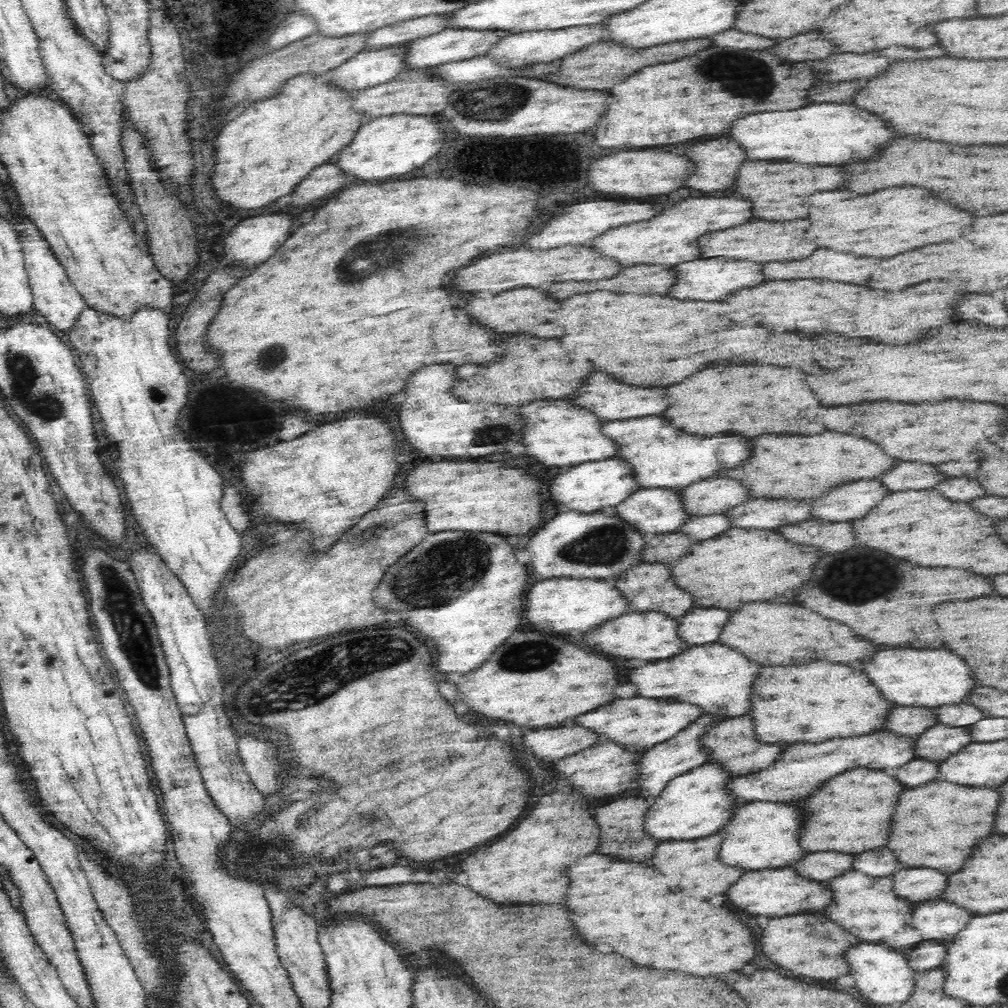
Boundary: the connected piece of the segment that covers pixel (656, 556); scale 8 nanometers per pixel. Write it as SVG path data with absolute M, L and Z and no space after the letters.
M678 533L645 535L644 545L638 557L642 563L672 564L681 556L684 548L688 548L688 544L692 544L690 539Z

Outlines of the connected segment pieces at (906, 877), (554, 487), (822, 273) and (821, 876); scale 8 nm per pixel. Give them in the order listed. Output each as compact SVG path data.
M926 868L914 870L898 870L890 874L894 895L910 904L936 899L940 896L940 888L944 888L946 876L940 872L932 872Z
M616 457L577 464L568 467L566 474L560 474L548 482L548 500L554 508L576 510L585 515L592 514L606 506L616 506L629 493L636 491L629 477L628 467Z
M814 250L810 256L792 262L768 262L760 272L764 280L798 280L818 278L832 282L864 284L864 276L876 266L876 258L858 258L842 252Z
M814 852L798 858L792 866L798 876L806 880L830 880L832 876L844 874L852 864L852 856L840 852Z

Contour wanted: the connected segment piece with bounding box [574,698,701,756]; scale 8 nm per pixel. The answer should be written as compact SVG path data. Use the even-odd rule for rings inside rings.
M626 698L626 700L614 700L612 704L600 706L594 712L578 716L574 722L596 735L597 744L614 743L616 746L620 746L621 750L637 756L652 746L672 738L677 732L693 723L701 716L700 712L696 712L696 710L697 708L690 704Z

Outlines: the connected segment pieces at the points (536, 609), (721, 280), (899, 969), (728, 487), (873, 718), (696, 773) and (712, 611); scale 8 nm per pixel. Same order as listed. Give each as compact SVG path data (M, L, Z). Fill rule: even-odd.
M548 579L536 582L528 590L524 602L524 616L532 630L540 634L568 634L568 632L588 632L606 620L624 614L624 598L607 580Z
M700 257L686 260L680 264L672 265L672 270L676 274L672 286L666 290L668 298L674 300L698 300L698 302L712 302L718 300L724 292L732 292L736 288L744 288L744 284L760 284L760 276L756 276L756 268L760 264L747 260L736 260L726 257L722 258L705 258Z
M860 943L844 954L844 962L848 964L848 974L854 980L854 992L864 1000L878 1006L904 1002L912 988L912 980L918 975L908 970L900 952L893 952L880 944Z
M722 477L706 478L698 480L692 484L686 484L676 488L677 502L680 503L680 510L686 516L706 516L708 514L718 514L724 512L724 508L730 508L734 504L749 498L744 492L744 487L736 484L736 480Z
M810 662L802 666L760 668L750 692L748 716L754 724L754 738L762 744L790 744L830 740L832 736L860 736L860 732L881 730L884 712L890 706L872 692L872 684L848 666Z
M710 763L692 768L669 780L662 792L647 807L641 821L641 831L654 840L694 840L708 836L728 820L728 814L736 806L724 794L724 784L732 776L724 774L720 767Z
M692 608L682 618L678 618L676 634L686 647L702 646L716 642L716 632L720 632L720 624L724 624L724 616L728 612L716 608Z

